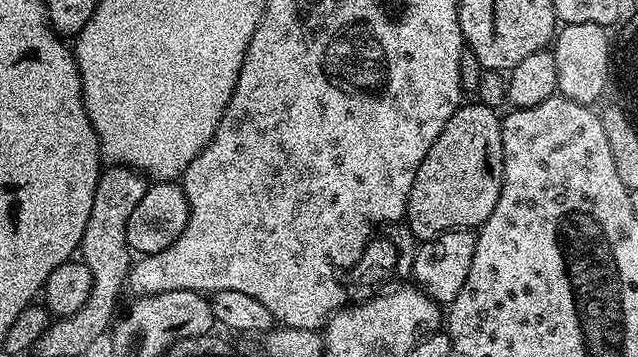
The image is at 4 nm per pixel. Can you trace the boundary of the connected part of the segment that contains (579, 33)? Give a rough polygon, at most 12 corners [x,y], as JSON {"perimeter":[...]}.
{"perimeter":[[563,24],[558,95],[594,105],[613,71],[607,28]]}

